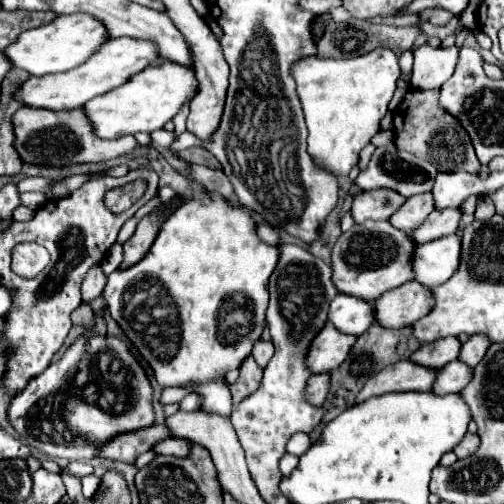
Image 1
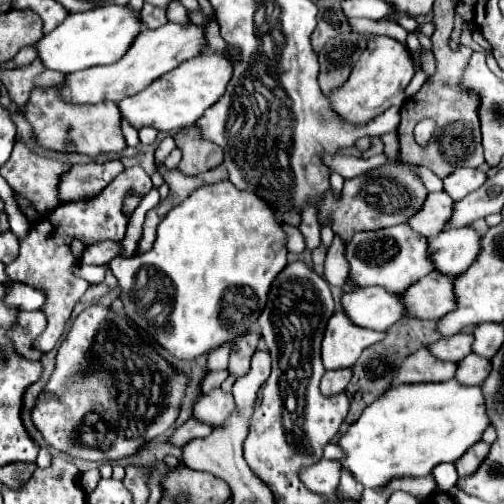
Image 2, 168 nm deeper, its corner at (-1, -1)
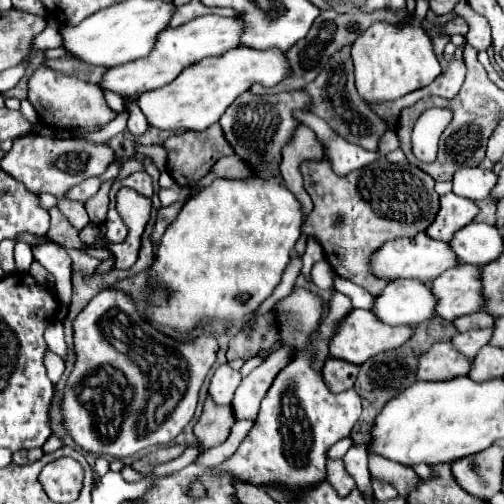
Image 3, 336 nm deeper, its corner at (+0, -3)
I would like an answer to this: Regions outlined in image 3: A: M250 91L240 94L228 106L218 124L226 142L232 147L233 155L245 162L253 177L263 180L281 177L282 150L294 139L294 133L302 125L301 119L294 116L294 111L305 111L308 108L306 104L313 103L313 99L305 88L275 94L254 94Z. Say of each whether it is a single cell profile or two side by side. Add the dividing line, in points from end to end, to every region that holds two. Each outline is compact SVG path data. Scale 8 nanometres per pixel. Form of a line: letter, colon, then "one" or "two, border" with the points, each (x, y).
A: one

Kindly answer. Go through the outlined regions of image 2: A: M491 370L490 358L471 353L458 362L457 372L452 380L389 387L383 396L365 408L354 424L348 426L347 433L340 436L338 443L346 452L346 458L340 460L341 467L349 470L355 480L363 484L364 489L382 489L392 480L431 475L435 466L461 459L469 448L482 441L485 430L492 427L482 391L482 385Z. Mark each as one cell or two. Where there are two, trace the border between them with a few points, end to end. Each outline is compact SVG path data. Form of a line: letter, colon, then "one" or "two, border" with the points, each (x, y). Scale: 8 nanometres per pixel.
A: two, border (454, 379), (464, 385), (481, 385)

